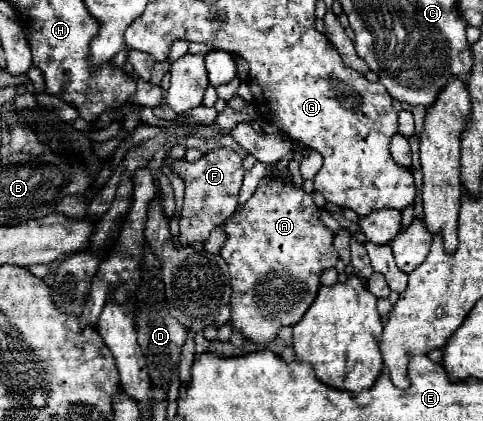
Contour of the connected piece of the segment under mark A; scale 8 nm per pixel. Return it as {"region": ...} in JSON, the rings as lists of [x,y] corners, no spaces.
{"region":[[[270,166],[270,172],[264,180],[260,180],[254,196],[236,208],[232,220],[226,220],[224,228],[228,234],[228,240],[224,242],[220,256],[226,260],[232,280],[232,316],[230,322],[234,330],[240,330],[248,340],[266,344],[276,338],[280,326],[292,326],[296,324],[308,306],[312,304],[312,298],[316,298],[318,286],[320,286],[320,272],[324,268],[336,266],[338,254],[332,246],[332,230],[324,226],[324,222],[318,216],[318,206],[314,204],[310,194],[304,194],[302,188],[298,188],[290,180],[280,180],[272,172],[274,166]]]}

